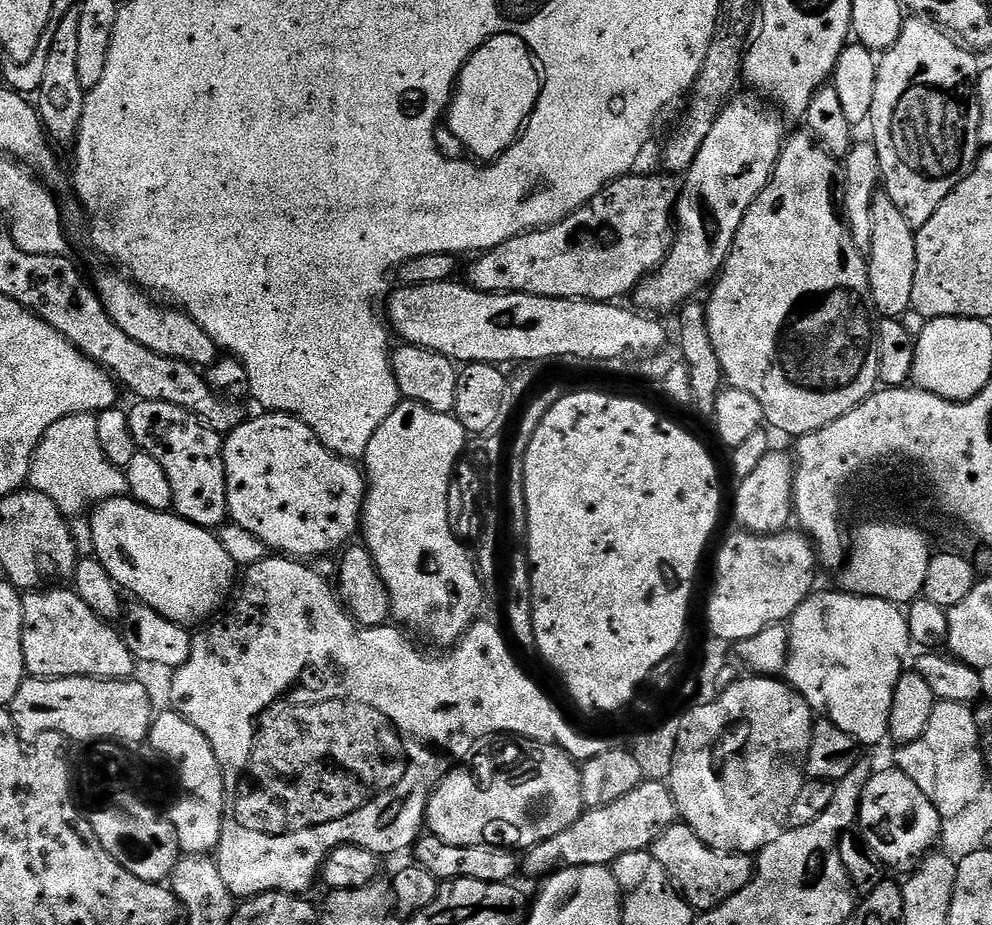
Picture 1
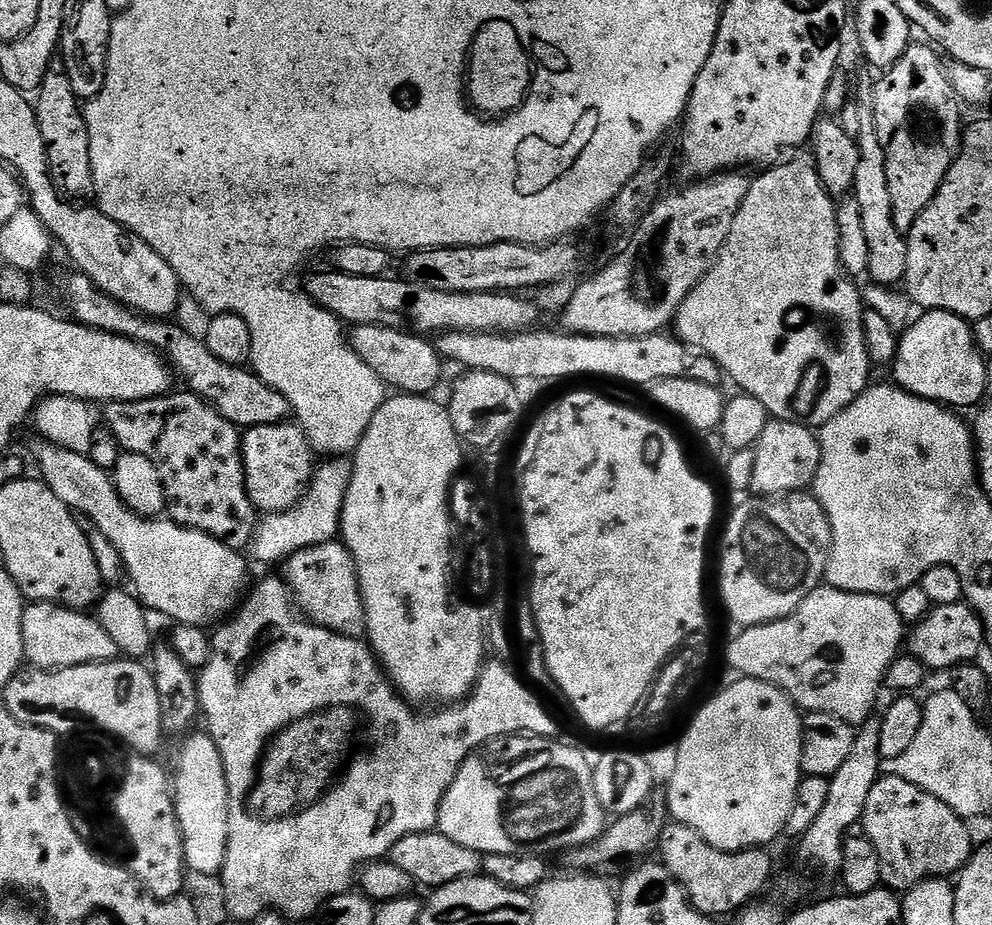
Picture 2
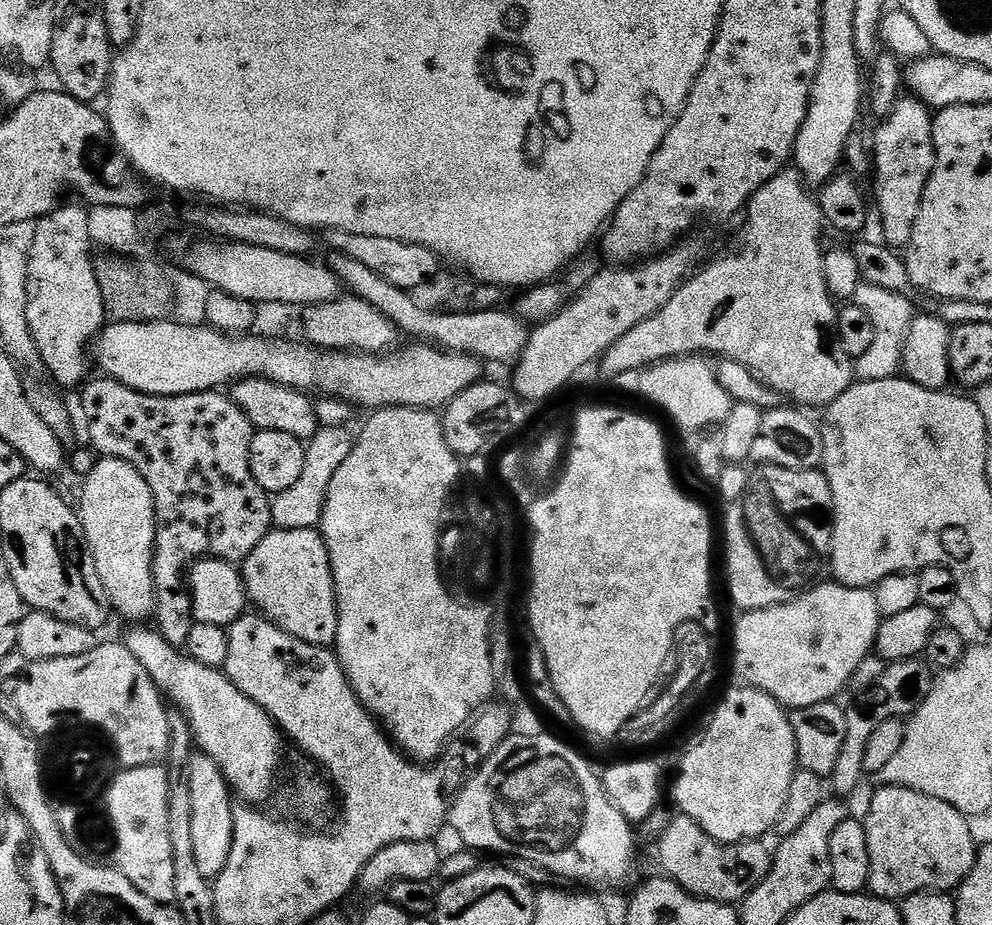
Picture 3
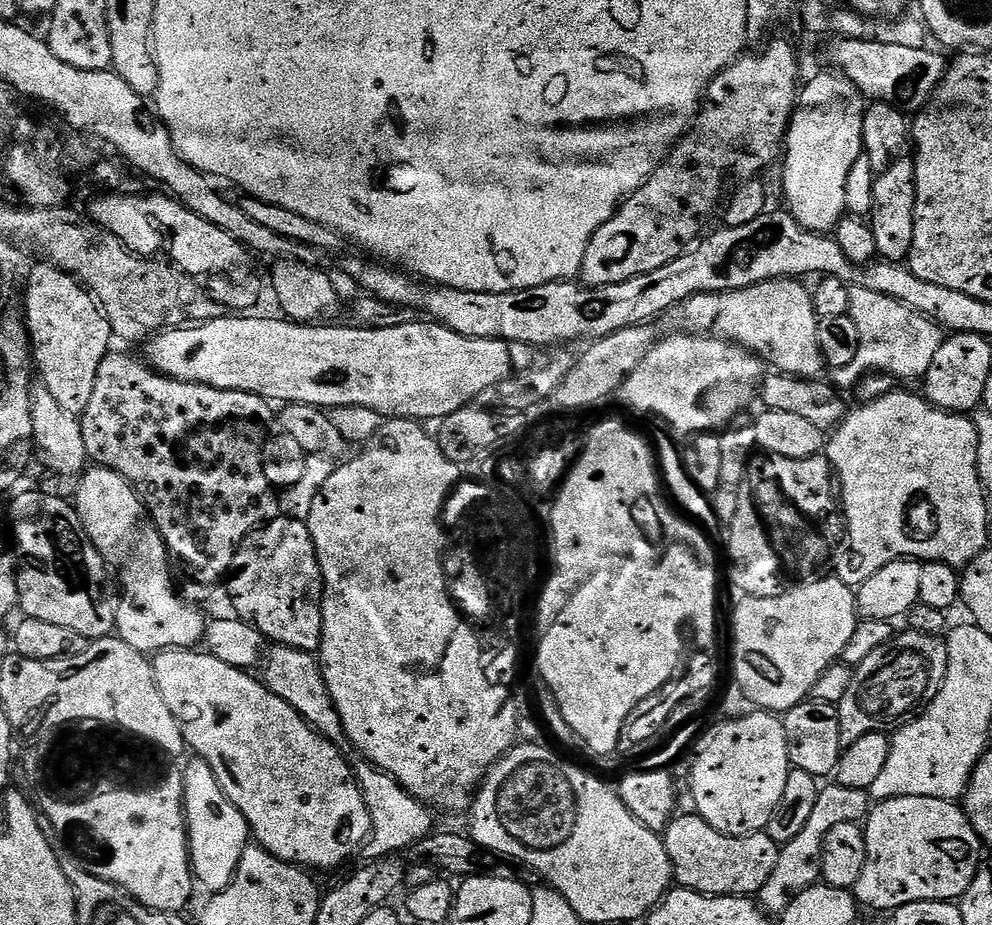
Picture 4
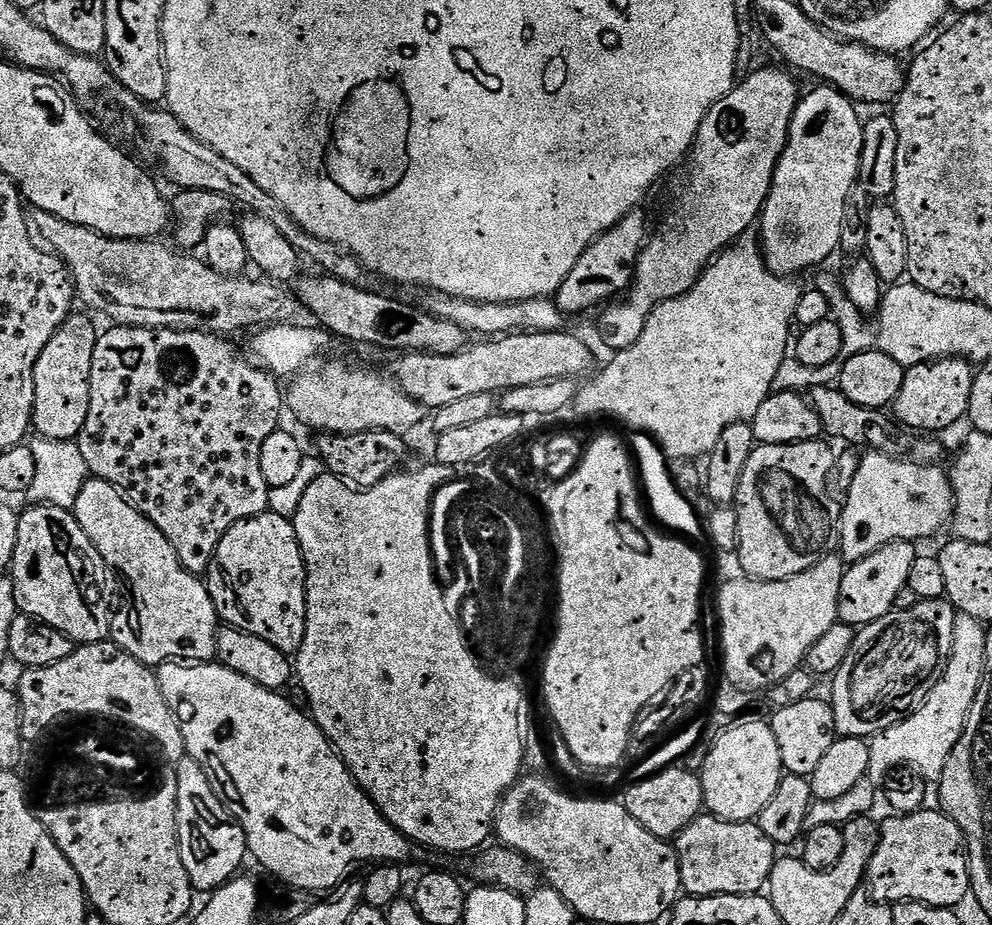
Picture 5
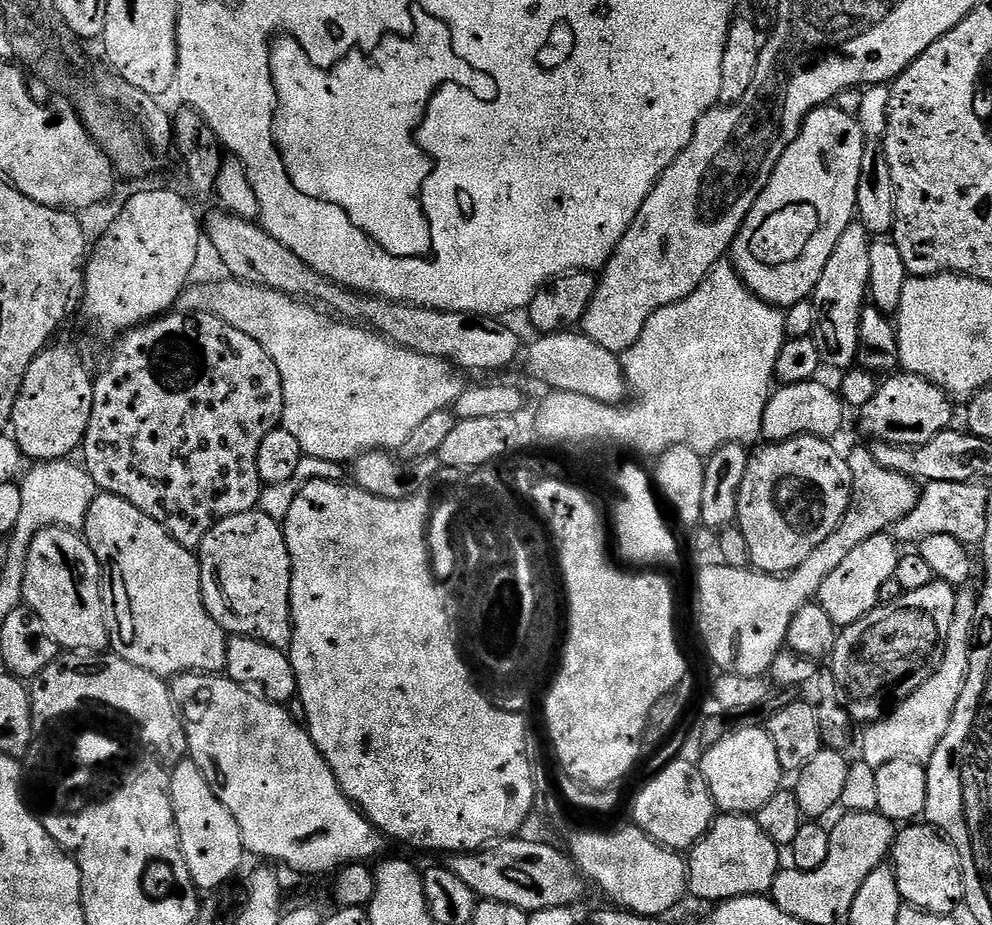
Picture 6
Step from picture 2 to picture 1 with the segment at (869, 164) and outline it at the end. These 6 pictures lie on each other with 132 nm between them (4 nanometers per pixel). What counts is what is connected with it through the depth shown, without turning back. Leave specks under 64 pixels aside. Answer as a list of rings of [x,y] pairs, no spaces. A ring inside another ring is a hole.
[[[883,190],[874,194],[874,202],[870,206],[872,233],[874,242],[866,254],[868,262],[868,281],[872,291],[872,303],[875,311],[884,318],[900,318],[912,306],[914,294],[914,270],[916,269],[916,232],[902,218],[898,206]]]

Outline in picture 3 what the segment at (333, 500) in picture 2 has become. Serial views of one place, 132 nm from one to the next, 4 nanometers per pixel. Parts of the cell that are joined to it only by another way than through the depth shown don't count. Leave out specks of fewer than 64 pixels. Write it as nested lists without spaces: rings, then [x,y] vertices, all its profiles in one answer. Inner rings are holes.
[[[321,427],[314,439],[307,441],[304,450],[304,465],[298,482],[290,486],[290,490],[282,490],[271,497],[272,522],[276,528],[286,530],[319,529],[322,510],[326,506],[326,494],[330,490],[330,481],[346,458],[350,458],[350,450],[354,443],[353,433],[347,432],[347,427]]]

